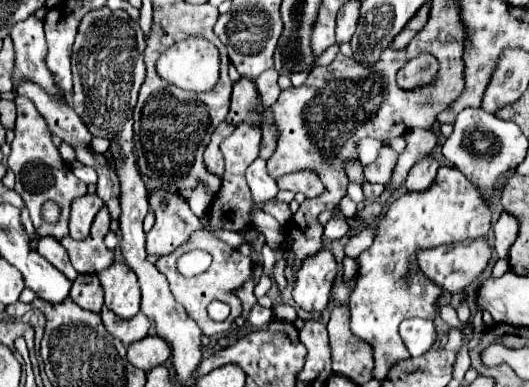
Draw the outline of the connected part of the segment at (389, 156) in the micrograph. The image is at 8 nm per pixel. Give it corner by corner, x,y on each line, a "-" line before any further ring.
384,146
382,152
380,152
380,158
374,164
364,168
366,180
368,182
378,182
378,184
388,184
396,160
398,160
398,154
390,146

